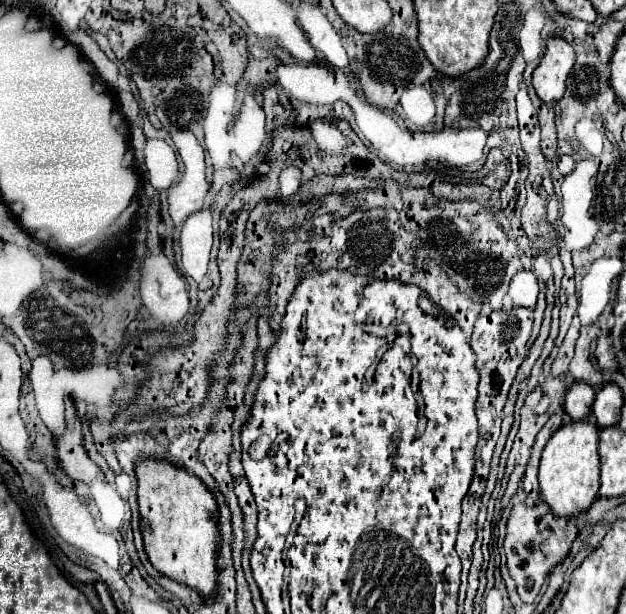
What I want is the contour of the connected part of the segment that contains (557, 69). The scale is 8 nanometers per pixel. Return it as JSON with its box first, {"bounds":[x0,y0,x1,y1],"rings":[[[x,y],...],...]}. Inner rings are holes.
{"bounds":[533,35,575,103],"rings":[[[559,35],[547,39],[547,51],[533,73],[533,87],[541,101],[555,103],[565,93],[565,79],[575,63],[573,47]]]}

